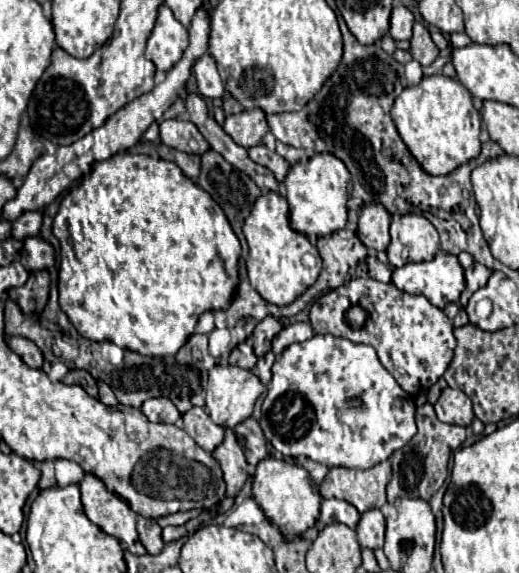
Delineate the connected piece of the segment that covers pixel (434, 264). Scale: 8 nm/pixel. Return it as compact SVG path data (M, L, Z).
M439 251L433 261L407 263L393 269L391 283L405 293L423 293L435 307L459 301L463 291L463 267L455 255Z

